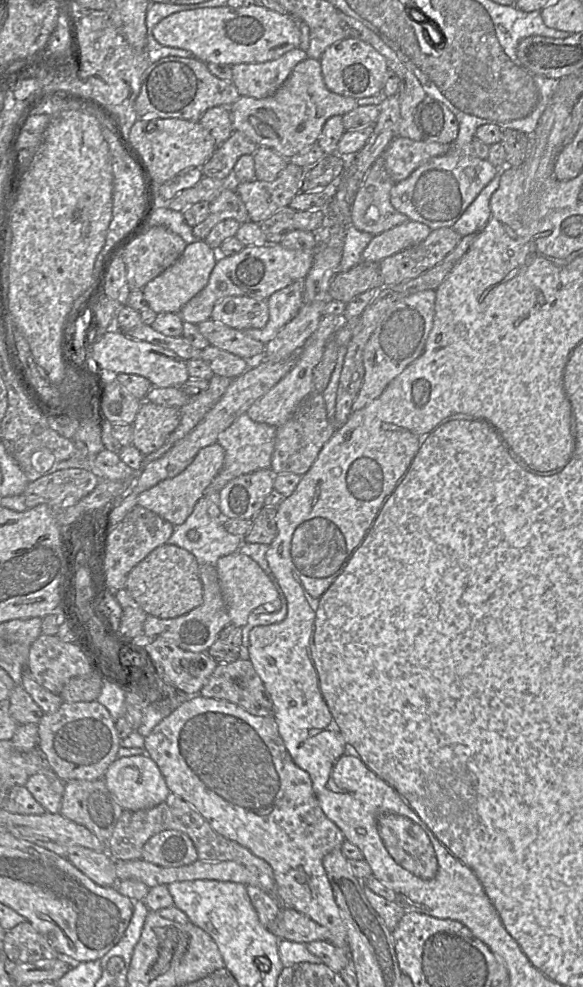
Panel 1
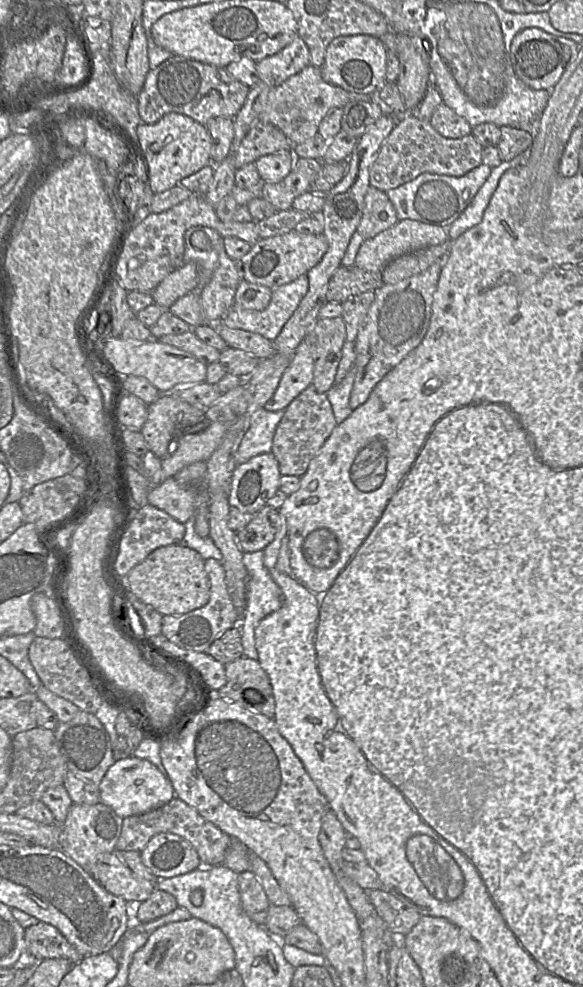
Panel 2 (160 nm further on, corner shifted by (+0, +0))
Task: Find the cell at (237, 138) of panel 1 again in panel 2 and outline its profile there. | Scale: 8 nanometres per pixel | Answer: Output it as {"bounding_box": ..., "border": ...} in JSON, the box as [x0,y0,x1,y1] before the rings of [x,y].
{"bounding_box":[235,120,293,170],"border":[[[258,120],[251,126],[235,153],[236,170],[248,163],[255,163],[264,155],[292,150],[293,146],[280,129]]]}

